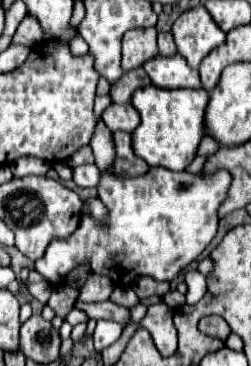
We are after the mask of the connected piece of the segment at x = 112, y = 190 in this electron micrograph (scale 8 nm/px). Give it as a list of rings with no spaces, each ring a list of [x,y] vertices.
[[[96,95],[94,111],[98,115],[98,127],[90,141],[96,165],[102,173],[98,195],[110,211],[110,227],[100,227],[92,215],[86,215],[74,235],[52,241],[46,257],[34,265],[34,269],[52,285],[58,285],[60,279],[64,281],[84,259],[90,259],[94,273],[108,275],[120,287],[132,285],[142,275],[150,275],[158,281],[172,281],[210,245],[218,229],[216,211],[230,185],[228,171],[222,169],[204,177],[188,171],[174,173],[164,167],[150,167],[146,175],[134,179],[118,179],[106,173],[114,163],[114,143],[112,133],[102,123],[100,115],[110,103],[110,95]]]

